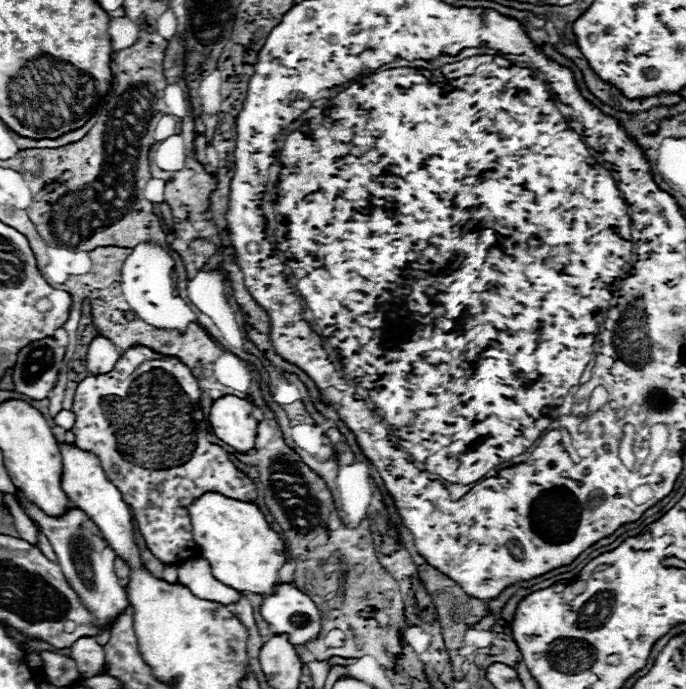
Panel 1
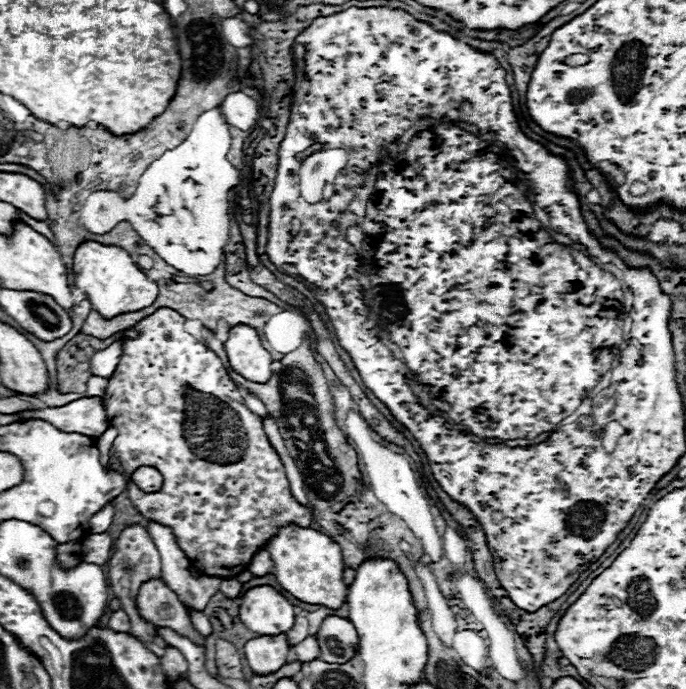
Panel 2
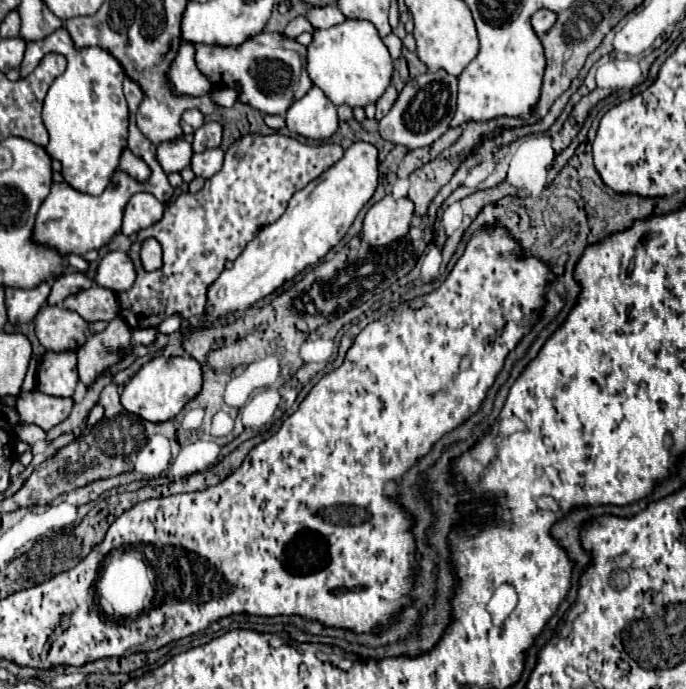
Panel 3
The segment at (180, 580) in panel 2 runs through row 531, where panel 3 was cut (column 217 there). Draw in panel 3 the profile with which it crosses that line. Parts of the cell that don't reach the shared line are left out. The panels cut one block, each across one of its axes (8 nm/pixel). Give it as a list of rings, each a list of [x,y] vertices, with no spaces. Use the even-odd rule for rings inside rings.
[[[208,148],[204,152],[192,154],[190,168],[196,176],[210,178],[212,174],[216,174],[222,168],[222,160],[224,160],[224,152],[220,148]]]

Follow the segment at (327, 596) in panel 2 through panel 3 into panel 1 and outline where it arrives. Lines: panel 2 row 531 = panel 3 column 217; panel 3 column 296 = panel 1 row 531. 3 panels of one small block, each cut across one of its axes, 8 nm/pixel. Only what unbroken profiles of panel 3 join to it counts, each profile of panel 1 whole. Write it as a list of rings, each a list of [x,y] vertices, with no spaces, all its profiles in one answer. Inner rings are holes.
[[[206,492],[188,506],[188,516],[192,522],[194,542],[200,546],[200,554],[214,566],[214,576],[222,584],[228,584],[228,586],[236,588],[238,592],[254,592],[254,594],[272,594],[272,588],[276,584],[282,584],[282,580],[278,578],[278,572],[286,564],[284,542],[268,526],[266,518],[252,502],[234,500],[234,498],[222,496],[218,492]]]

